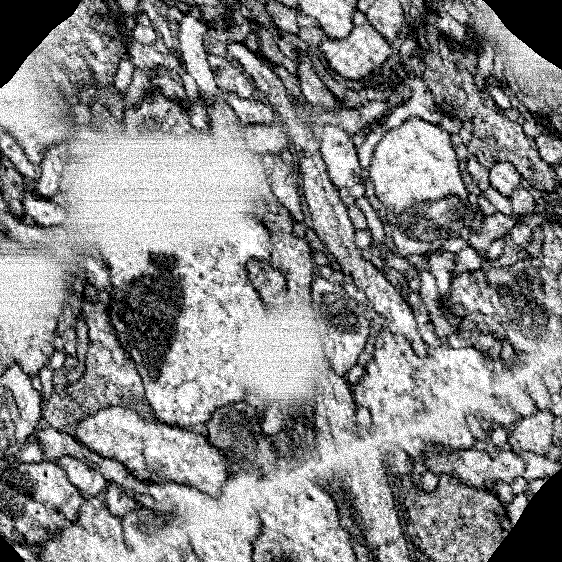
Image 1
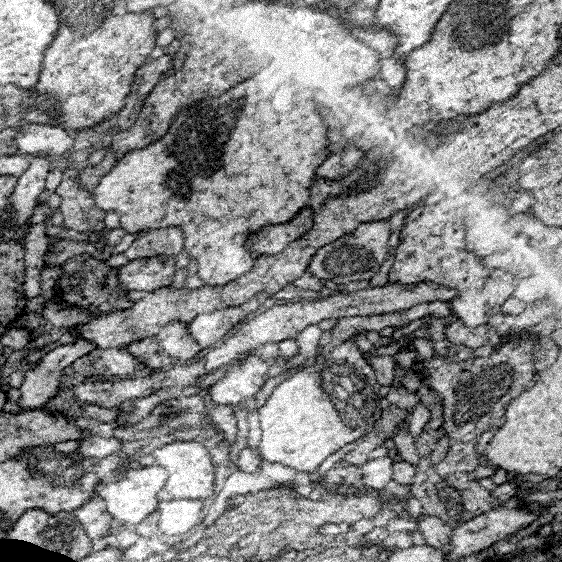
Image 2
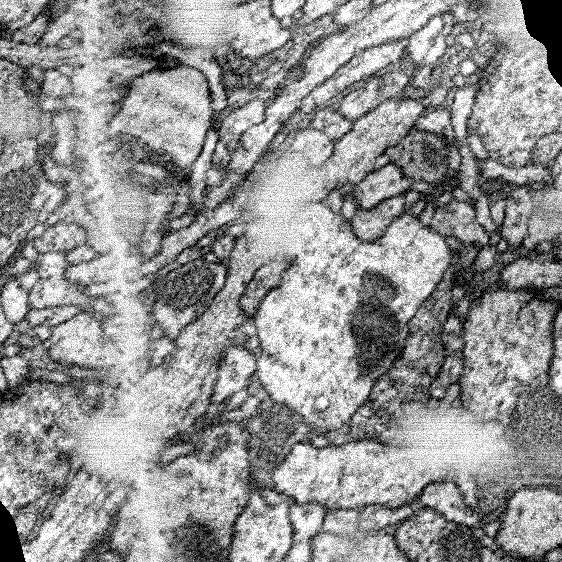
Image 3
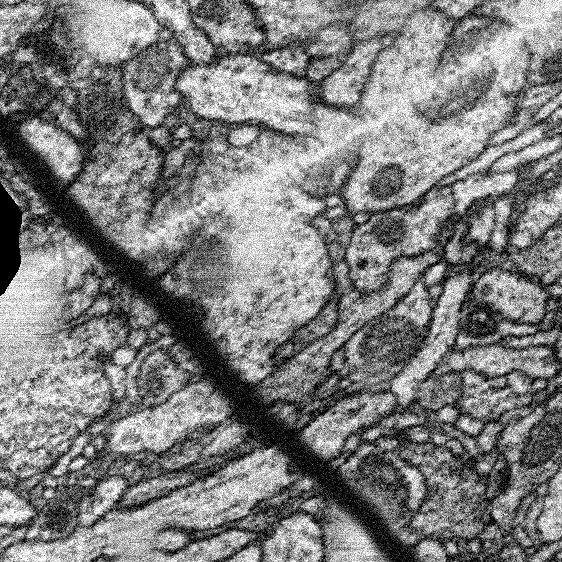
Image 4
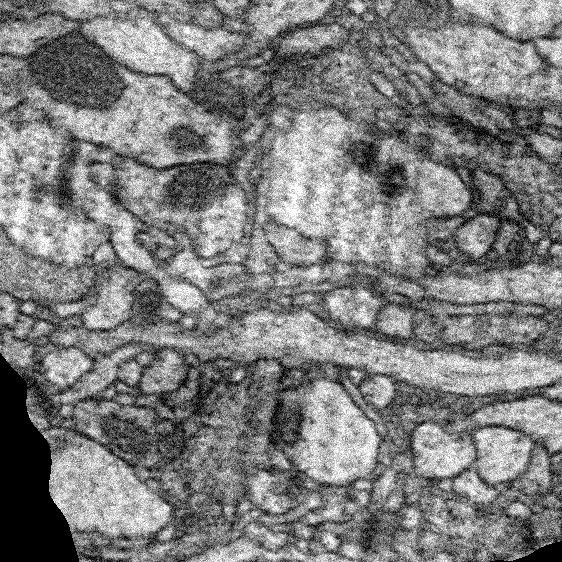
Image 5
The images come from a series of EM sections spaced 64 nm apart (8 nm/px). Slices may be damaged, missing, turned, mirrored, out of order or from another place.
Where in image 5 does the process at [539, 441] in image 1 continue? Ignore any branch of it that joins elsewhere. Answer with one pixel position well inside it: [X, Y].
[62, 368]

